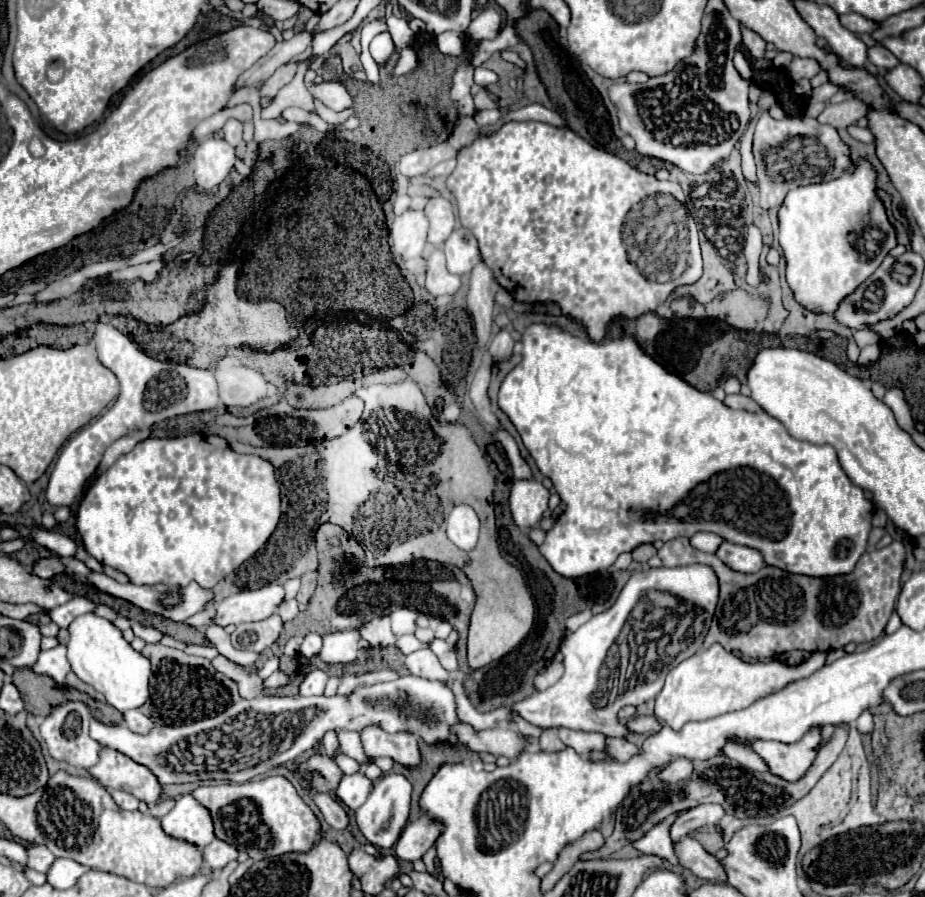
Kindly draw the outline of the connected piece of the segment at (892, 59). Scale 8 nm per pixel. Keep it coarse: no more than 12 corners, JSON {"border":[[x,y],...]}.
{"border":[[882,46],[870,48],[870,62],[896,68],[900,60]]}

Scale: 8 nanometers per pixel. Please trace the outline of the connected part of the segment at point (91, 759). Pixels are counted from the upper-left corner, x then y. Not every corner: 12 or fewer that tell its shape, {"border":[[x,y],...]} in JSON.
{"border":[[64,702],[40,722],[54,760],[92,768],[90,710]]}

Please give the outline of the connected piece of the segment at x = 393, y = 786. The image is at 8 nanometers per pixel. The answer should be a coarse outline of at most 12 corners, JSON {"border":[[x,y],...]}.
{"border":[[384,774],[356,810],[362,836],[392,848],[410,814],[412,784]]}

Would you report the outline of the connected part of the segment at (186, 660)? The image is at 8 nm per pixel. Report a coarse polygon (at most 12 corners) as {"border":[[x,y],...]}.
{"border":[[146,644],[154,724],[212,718],[240,700],[206,658]]}

